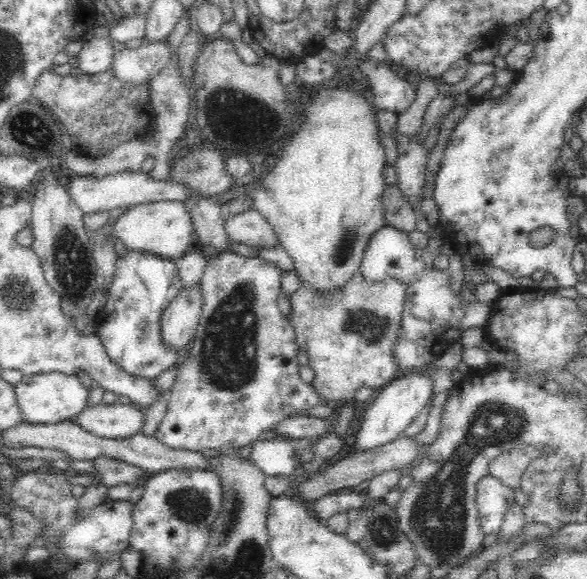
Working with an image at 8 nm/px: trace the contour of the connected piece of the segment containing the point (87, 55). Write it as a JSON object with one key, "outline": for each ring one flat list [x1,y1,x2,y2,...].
{"outline":[[97,23,92,28,92,38,84,41,74,61,74,69,89,75,111,70,114,53,108,27]]}

